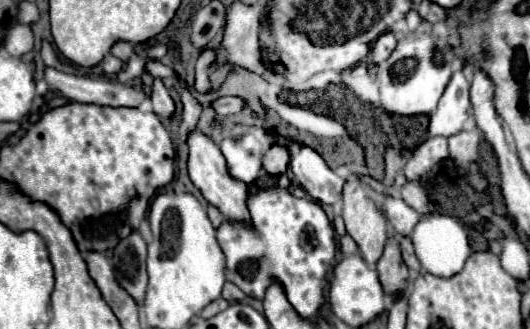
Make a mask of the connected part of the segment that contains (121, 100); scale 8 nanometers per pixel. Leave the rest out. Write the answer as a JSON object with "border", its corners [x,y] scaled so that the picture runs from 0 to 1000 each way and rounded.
{"border":[[[94,201],[83,207],[83,243],[98,274],[109,274],[121,298],[136,310],[155,310],[155,316],[260,328],[275,304],[275,286],[268,267],[253,267],[245,255],[223,255],[215,243],[155,237]]]}

